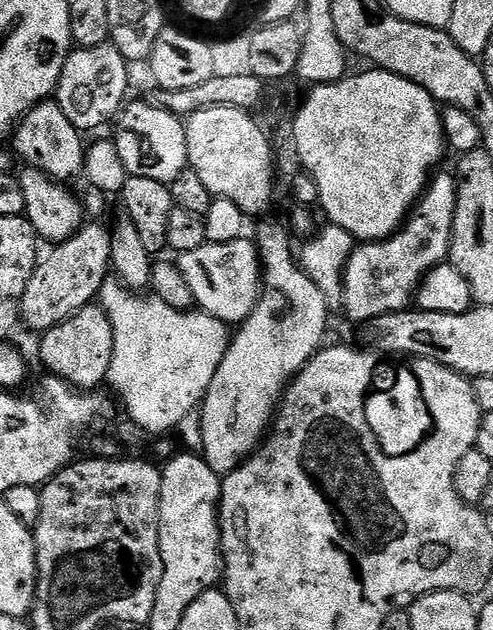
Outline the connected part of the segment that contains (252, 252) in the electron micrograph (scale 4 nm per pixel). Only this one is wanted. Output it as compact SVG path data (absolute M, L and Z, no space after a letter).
M251 239L238 242L222 242L221 244L203 244L198 250L185 252L178 263L186 282L190 285L190 294L194 294L196 308L208 312L214 318L224 321L229 326L239 326L252 313L260 302L262 295L262 257Z

